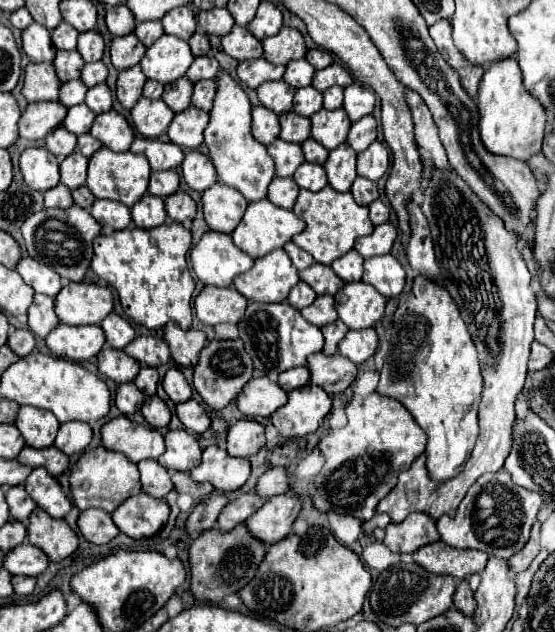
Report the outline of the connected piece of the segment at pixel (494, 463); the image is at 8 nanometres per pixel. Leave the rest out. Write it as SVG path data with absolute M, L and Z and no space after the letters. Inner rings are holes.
M430 163L426 179L430 179L430 183L424 191L422 211L434 237L436 261L442 269L440 279L468 325L482 367L484 391L478 413L480 437L462 473L454 477L454 481L446 481L442 489L438 489L438 485L430 485L422 455L408 471L402 471L396 487L378 505L378 513L388 513L392 523L402 523L404 517L416 511L430 515L434 521L442 515L454 515L466 491L480 475L502 469L510 453L510 429L516 419L514 403L526 379L528 353L534 341L532 327L536 317L536 297L530 287L532 275L518 251L520 239L506 231L502 221L494 217L494 213L490 213L474 193L470 193L470 187L458 179L454 171L434 171L434 165Z

